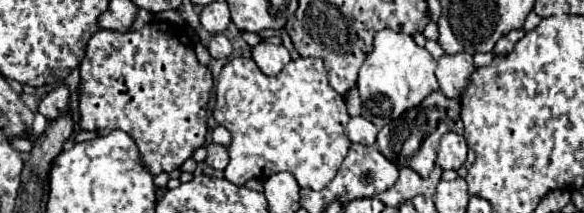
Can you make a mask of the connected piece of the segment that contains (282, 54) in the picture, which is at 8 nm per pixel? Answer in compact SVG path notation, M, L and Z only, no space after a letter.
M260 42L258 46L252 48L252 60L266 76L276 76L292 58L282 44L276 46L276 44Z

